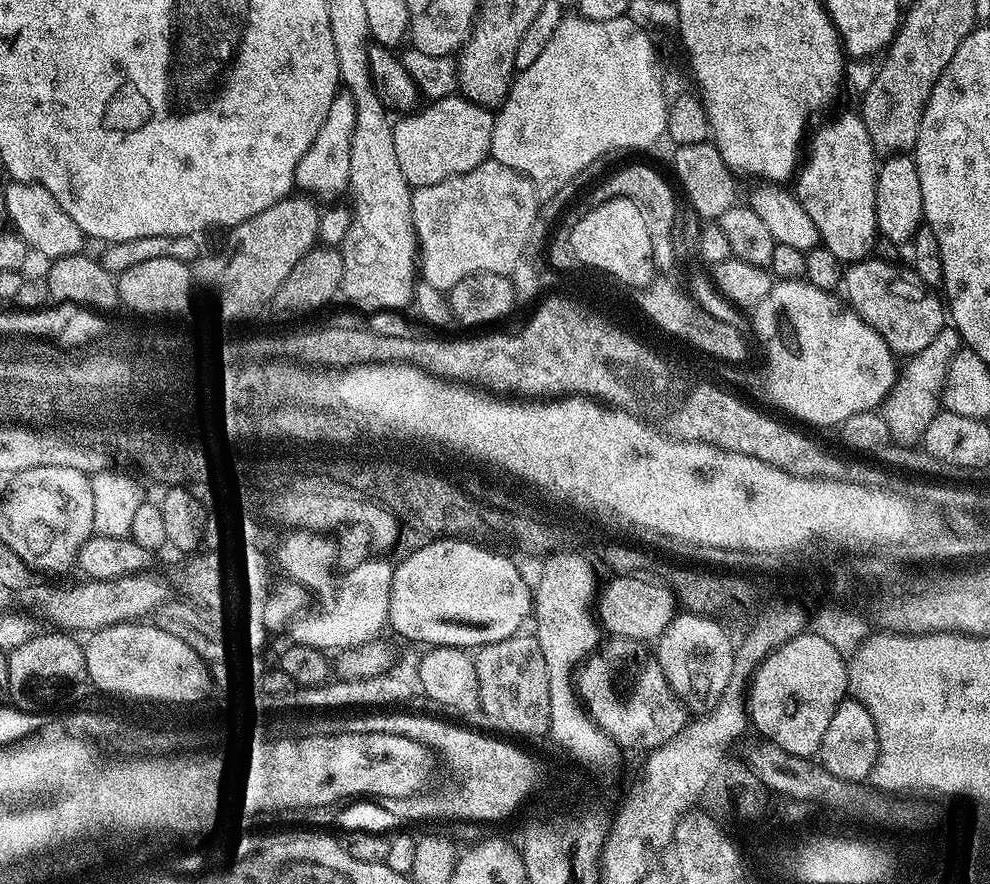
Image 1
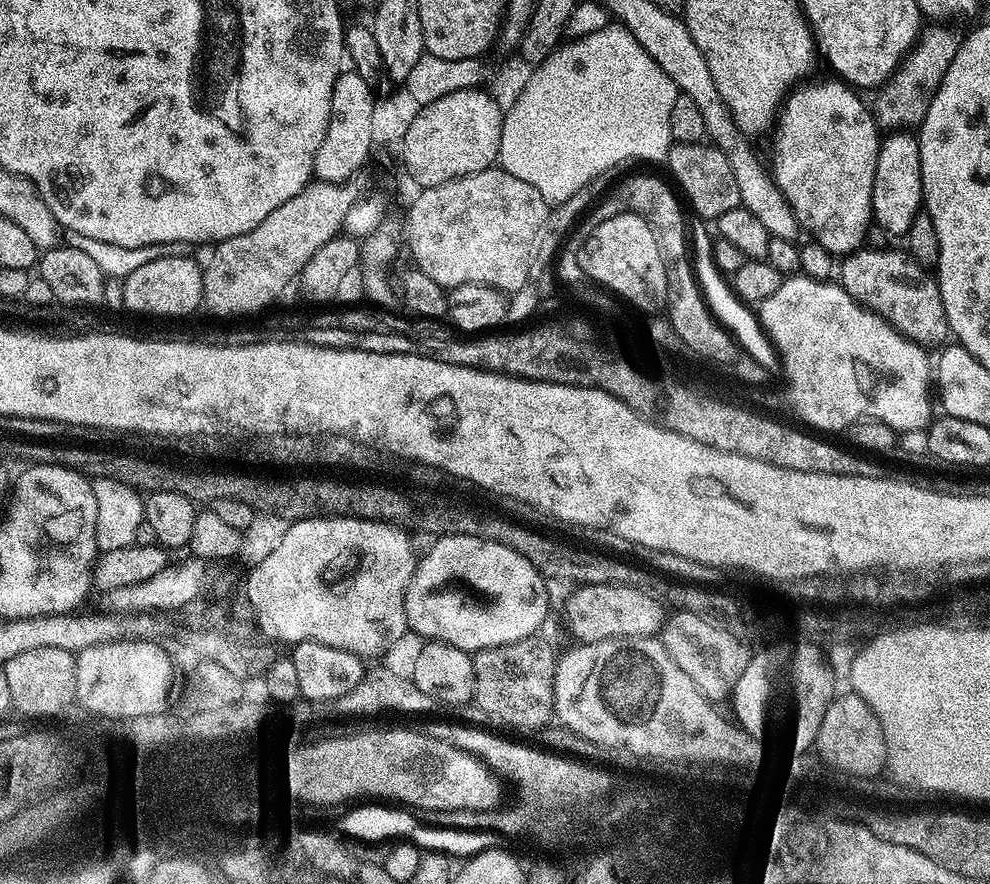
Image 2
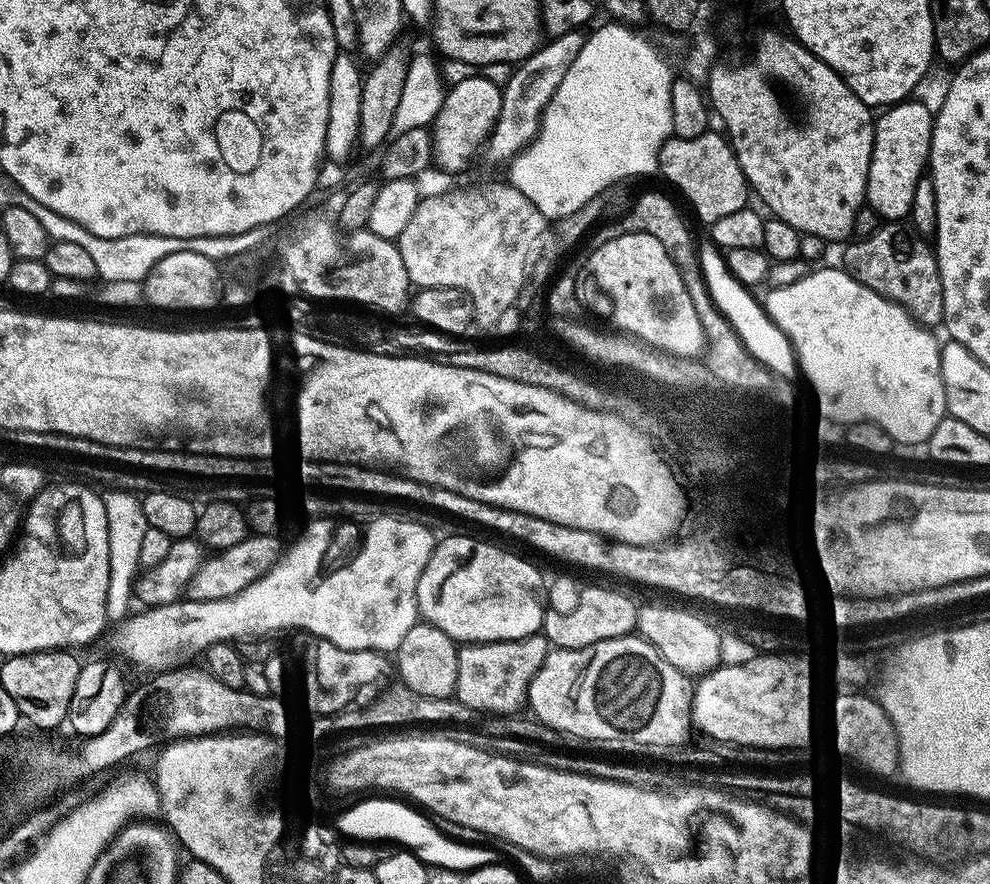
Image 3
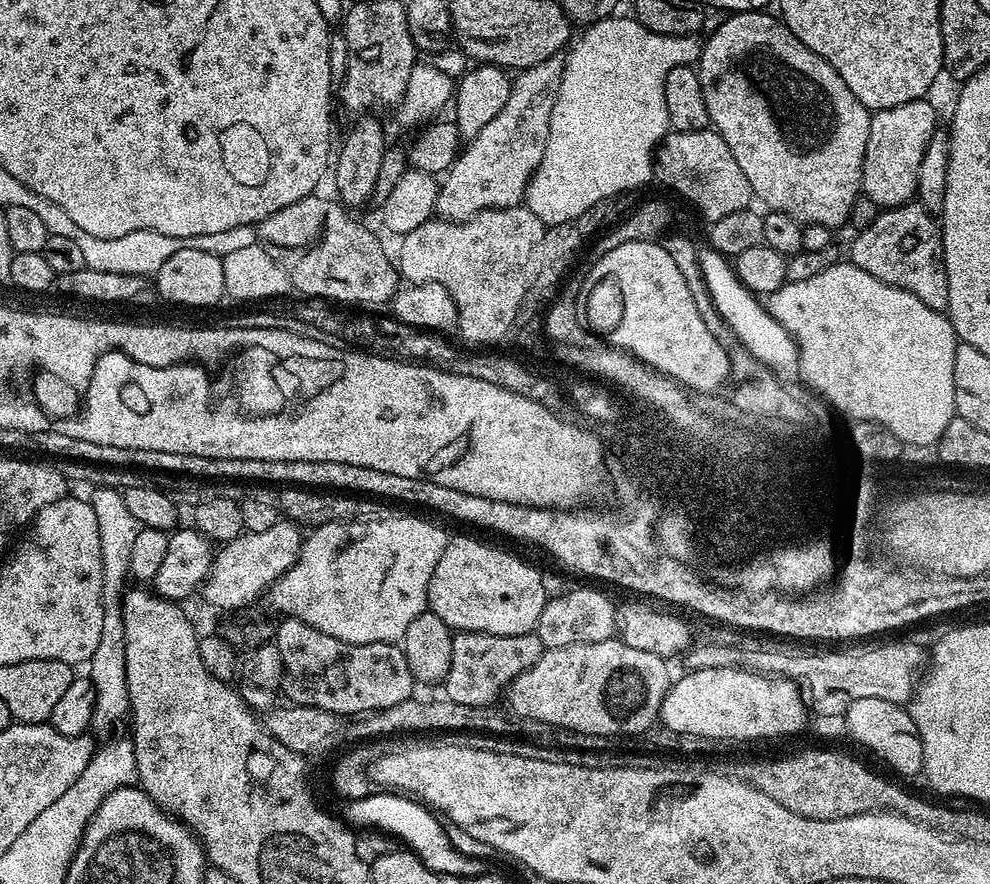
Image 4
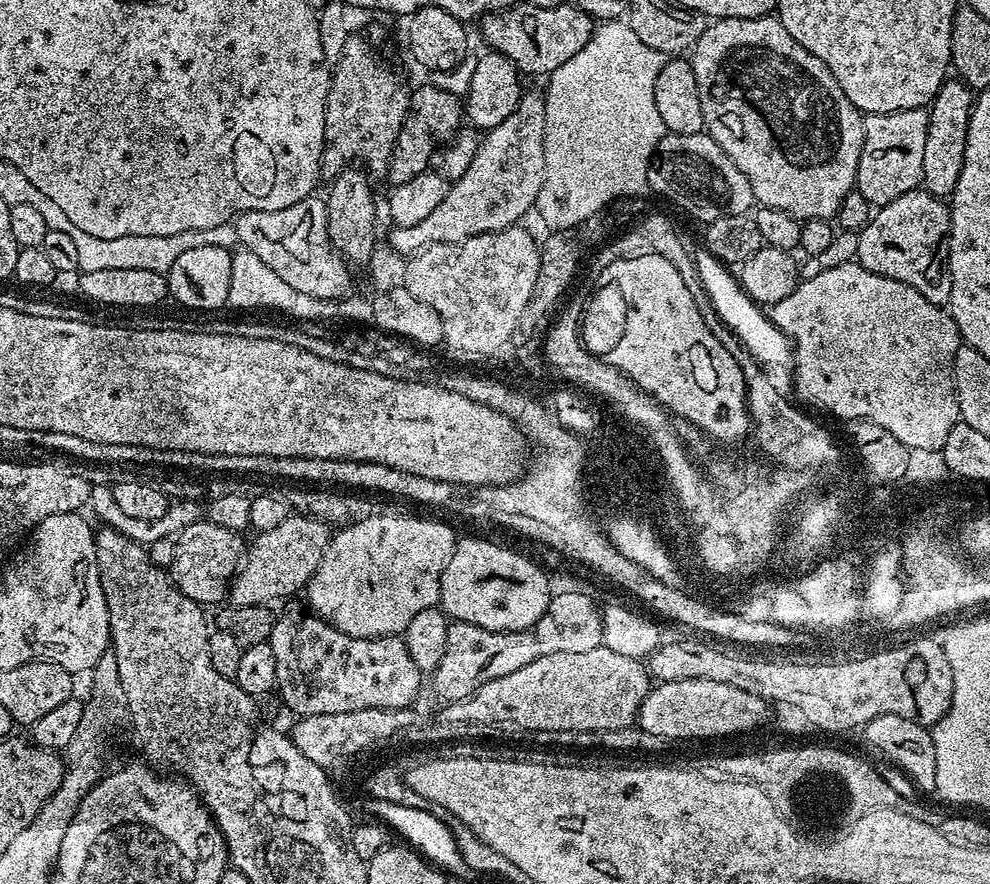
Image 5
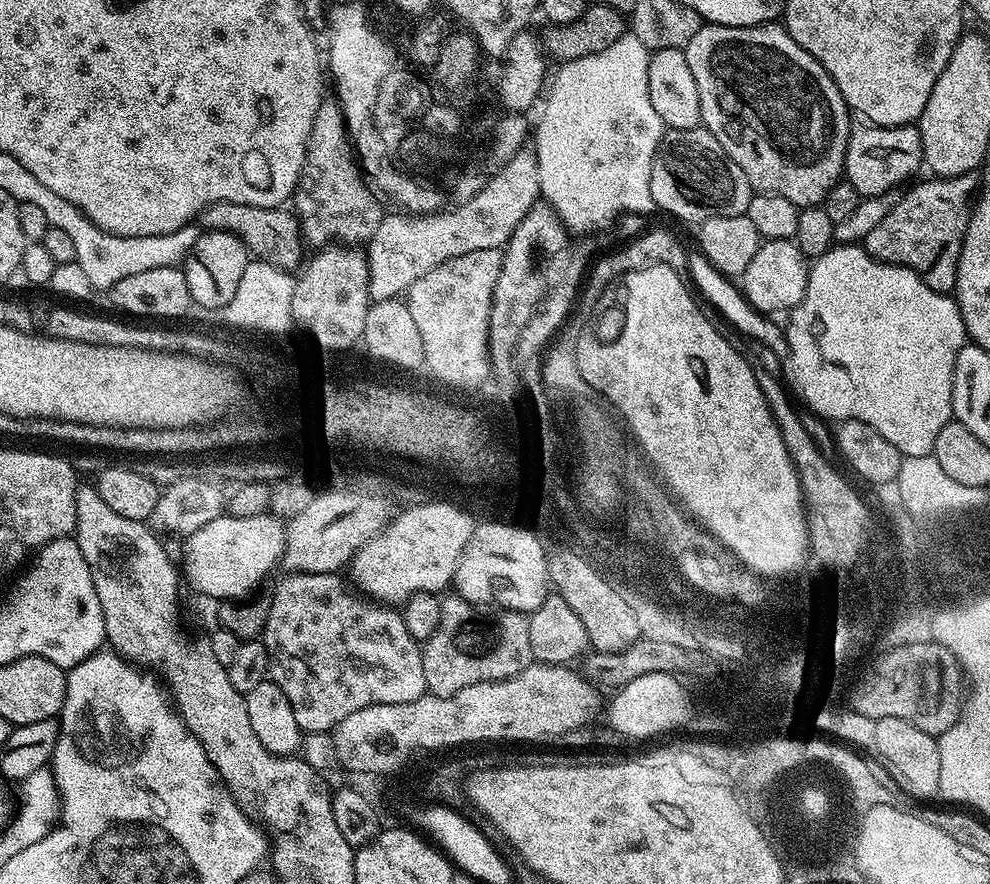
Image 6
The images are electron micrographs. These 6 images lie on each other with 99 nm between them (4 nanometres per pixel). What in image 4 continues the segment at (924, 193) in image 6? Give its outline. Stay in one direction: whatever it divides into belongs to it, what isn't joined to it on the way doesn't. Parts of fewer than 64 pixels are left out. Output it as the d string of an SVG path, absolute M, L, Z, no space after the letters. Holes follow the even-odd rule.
M919 202L883 209L852 240L850 263L892 288L912 292L935 312L948 306L948 275L944 273L944 237L937 217Z

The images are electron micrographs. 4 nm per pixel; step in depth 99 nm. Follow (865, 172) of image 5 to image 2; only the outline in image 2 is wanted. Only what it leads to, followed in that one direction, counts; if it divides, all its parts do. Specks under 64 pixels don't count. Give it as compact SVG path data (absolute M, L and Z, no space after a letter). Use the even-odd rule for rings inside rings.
M892 130L881 139L880 149L878 150L878 166L874 170L874 190L872 191L872 218L877 225L881 224L886 231L892 236L903 237L914 222L914 218L922 211L924 202L924 191L922 190L922 162L920 161L920 142L919 139L911 131L908 130Z

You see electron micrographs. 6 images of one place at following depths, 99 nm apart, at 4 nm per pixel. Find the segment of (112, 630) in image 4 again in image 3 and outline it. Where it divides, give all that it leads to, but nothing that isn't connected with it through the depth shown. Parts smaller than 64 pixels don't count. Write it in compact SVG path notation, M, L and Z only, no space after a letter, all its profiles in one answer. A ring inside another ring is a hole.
M108 490L103 493L106 510L106 530L108 531L108 589L106 590L106 614L109 621L119 622L129 615L128 599L134 596L134 577L141 567L139 551L142 536L148 529L142 514L141 497L132 492Z

